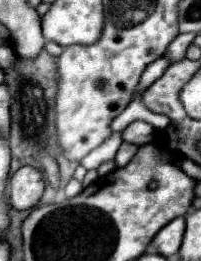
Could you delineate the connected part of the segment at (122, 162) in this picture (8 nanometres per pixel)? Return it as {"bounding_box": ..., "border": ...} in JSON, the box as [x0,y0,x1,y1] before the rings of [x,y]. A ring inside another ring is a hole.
{"bounding_box":[115,144,137,168],"border":[[[121,144],[119,152],[117,152],[117,156],[115,156],[115,166],[117,166],[117,168],[127,166],[127,164],[131,162],[131,158],[133,158],[135,152],[137,152],[137,146],[135,146],[135,144]]]}

